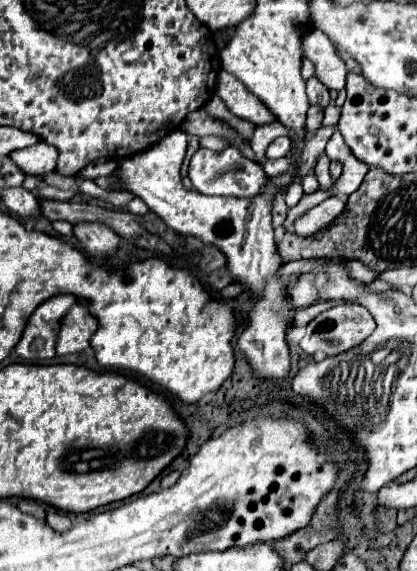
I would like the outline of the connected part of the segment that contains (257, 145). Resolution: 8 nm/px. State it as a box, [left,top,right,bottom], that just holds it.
[250,121,290,162]

